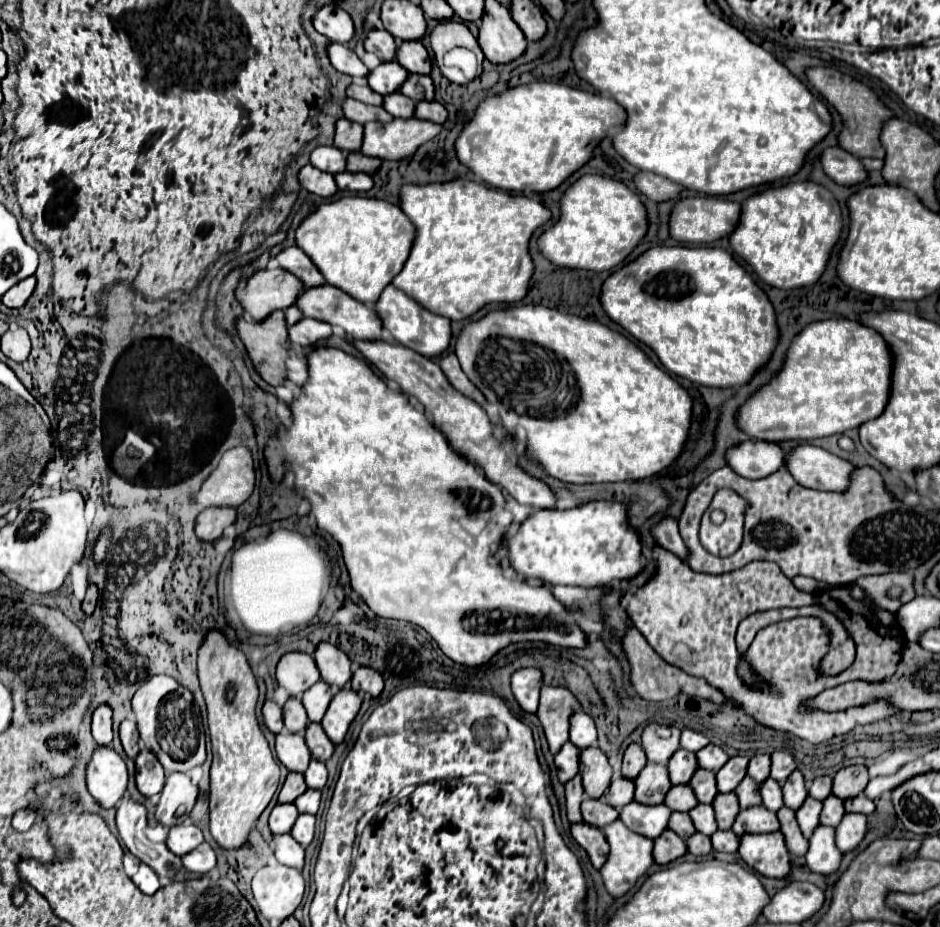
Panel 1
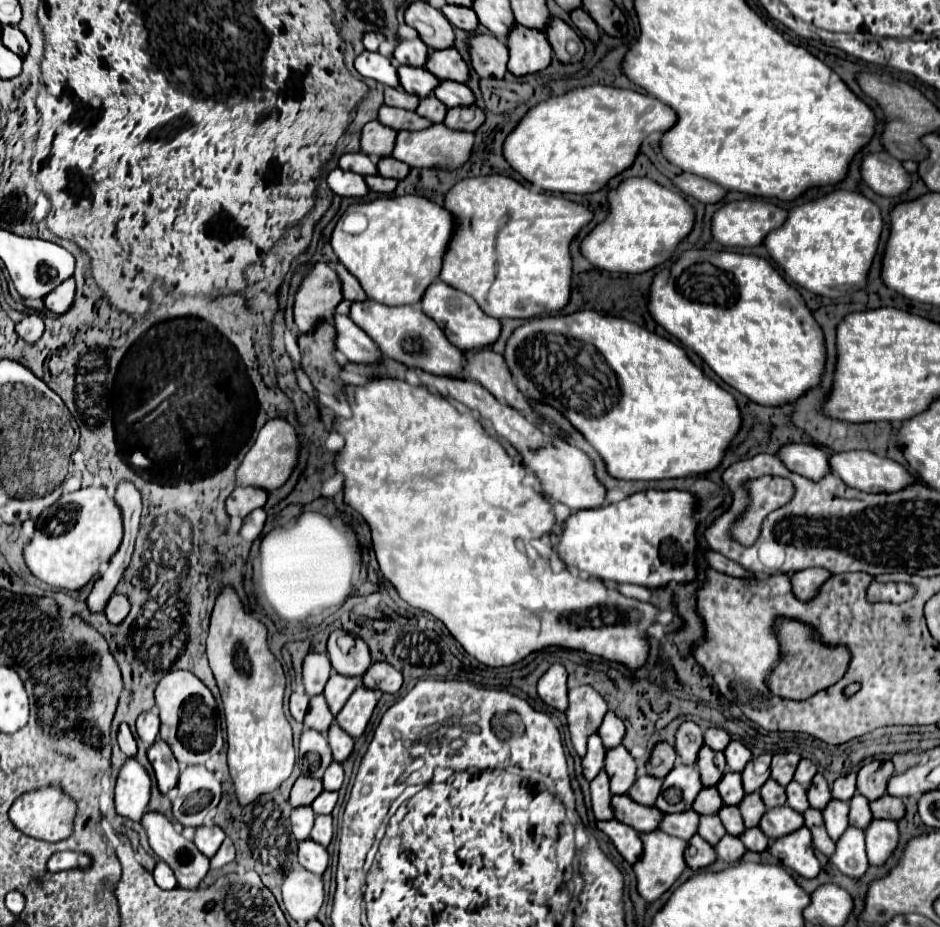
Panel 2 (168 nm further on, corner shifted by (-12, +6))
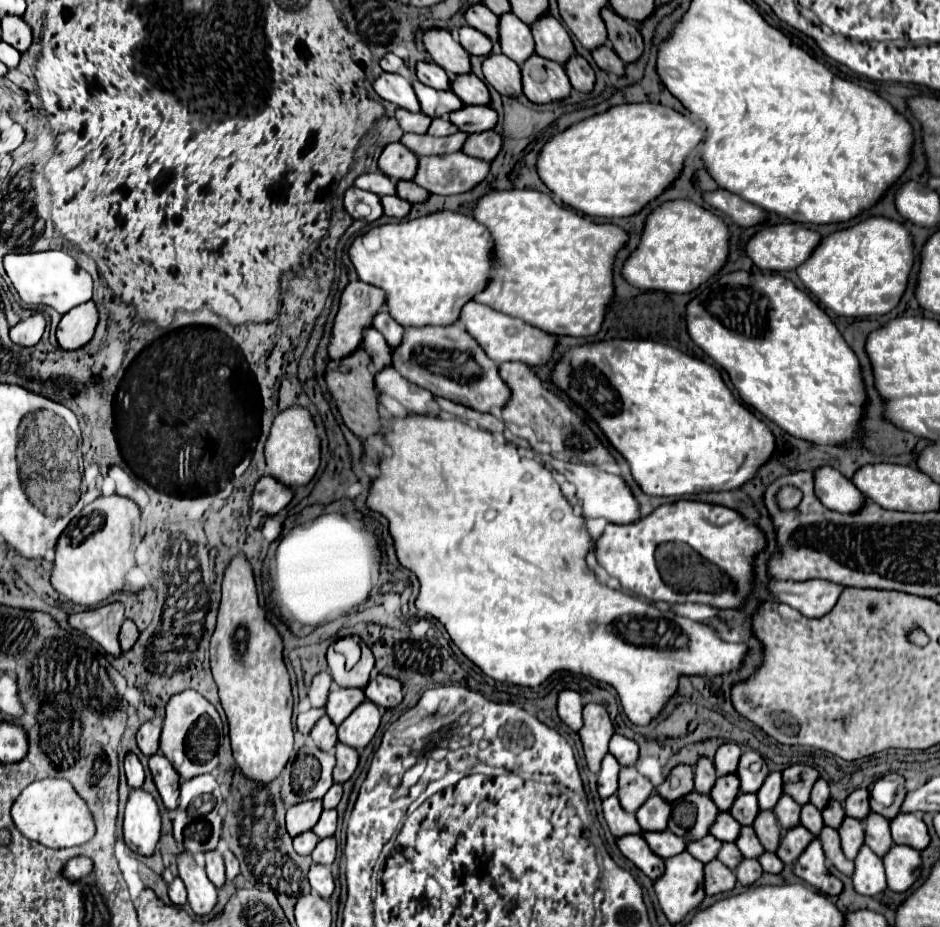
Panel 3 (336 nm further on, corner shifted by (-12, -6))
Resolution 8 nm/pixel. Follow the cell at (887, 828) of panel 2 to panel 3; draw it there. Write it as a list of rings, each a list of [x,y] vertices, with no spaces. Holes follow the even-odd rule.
[[[895,844],[883,858],[889,890],[899,892],[899,894],[907,892],[915,884],[917,870],[921,868],[921,864],[923,864],[921,852]]]

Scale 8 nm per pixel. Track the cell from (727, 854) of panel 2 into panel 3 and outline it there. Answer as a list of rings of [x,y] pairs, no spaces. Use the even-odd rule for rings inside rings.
[[[743,860],[741,864],[739,864],[739,868],[735,870],[735,876],[737,876],[737,880],[743,884],[743,886],[751,886],[751,884],[755,884],[761,876],[763,876],[763,868],[761,868],[761,864],[759,864],[759,860]]]

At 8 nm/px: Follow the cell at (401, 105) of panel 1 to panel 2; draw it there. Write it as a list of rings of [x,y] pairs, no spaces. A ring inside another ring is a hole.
[[[433,94],[431,96],[425,96],[419,100],[419,106],[415,110],[419,116],[425,116],[427,120],[431,122],[443,122],[443,116],[447,112],[447,106],[441,104]]]

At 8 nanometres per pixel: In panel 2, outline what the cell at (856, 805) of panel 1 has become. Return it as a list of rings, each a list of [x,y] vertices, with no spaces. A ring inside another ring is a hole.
[[[881,796],[879,800],[871,802],[871,812],[875,818],[889,818],[889,820],[899,820],[905,814],[905,804],[901,798],[895,796]]]

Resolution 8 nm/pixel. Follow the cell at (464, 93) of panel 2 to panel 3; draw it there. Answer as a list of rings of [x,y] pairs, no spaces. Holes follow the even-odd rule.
[[[465,106],[459,112],[451,112],[449,120],[461,130],[461,132],[487,132],[497,126],[497,112],[489,106]]]

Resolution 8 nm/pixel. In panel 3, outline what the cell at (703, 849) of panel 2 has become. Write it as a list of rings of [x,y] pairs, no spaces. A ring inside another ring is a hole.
[[[713,860],[711,864],[705,866],[705,892],[709,896],[729,892],[735,888],[735,884],[737,884],[735,874],[725,864],[721,864],[719,860]]]

